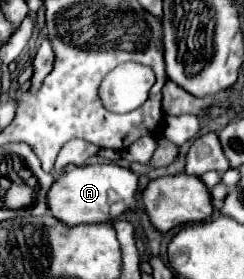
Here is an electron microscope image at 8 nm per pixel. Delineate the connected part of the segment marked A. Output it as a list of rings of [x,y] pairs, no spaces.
[[[117,164],[95,166],[67,166],[63,178],[55,180],[49,192],[49,210],[67,226],[101,224],[119,218],[127,210],[139,208],[139,178],[133,170]]]

